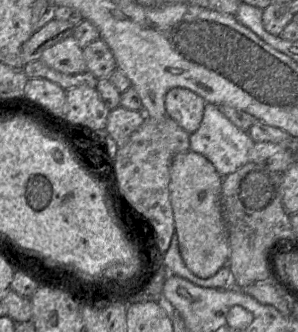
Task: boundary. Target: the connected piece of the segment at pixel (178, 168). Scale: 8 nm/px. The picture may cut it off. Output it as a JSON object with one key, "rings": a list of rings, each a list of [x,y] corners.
{"rings":[[[191,150],[177,154],[170,166],[169,193],[180,255],[186,267],[202,279],[214,276],[229,261],[229,237],[222,215],[222,179],[207,158]]]}

